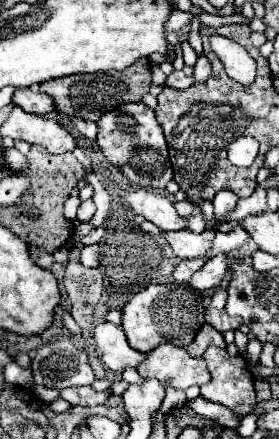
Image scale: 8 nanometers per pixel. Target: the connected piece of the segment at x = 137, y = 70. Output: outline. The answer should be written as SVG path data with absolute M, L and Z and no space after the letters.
M139 59L129 65L125 71L99 71L93 75L69 75L61 79L51 79L39 85L39 89L51 95L57 103L57 111L69 117L81 117L89 121L99 121L105 111L129 101L141 101L151 85L151 67L149 59Z

